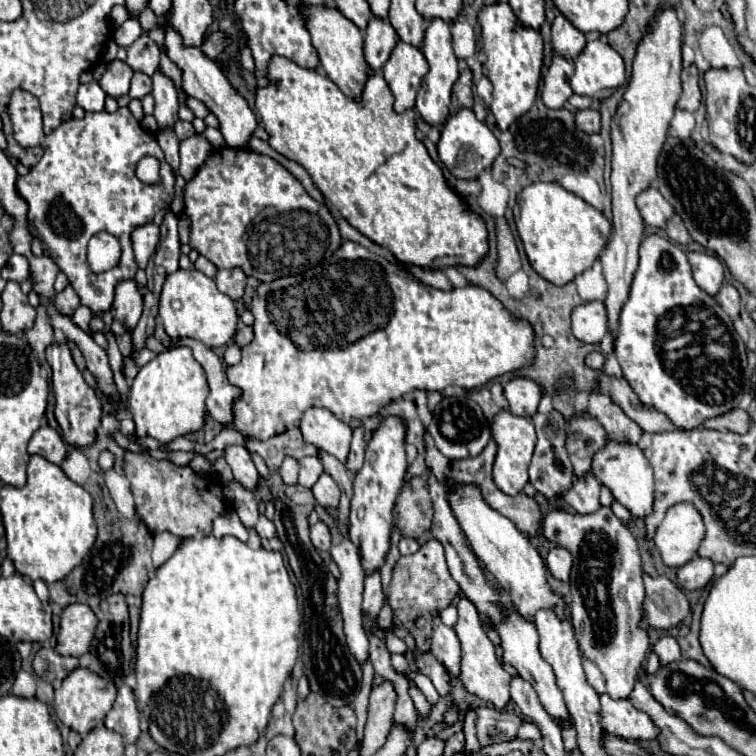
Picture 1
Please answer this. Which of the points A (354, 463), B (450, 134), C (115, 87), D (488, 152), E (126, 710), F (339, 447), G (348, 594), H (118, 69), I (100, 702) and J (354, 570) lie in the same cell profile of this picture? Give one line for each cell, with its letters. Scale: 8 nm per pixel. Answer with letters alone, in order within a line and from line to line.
A
B D
C H
E
F
G J
I

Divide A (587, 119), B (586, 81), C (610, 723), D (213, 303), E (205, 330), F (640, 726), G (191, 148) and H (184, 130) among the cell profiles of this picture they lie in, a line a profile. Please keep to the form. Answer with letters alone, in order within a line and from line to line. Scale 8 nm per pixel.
A
B
C F
D E
G
H

